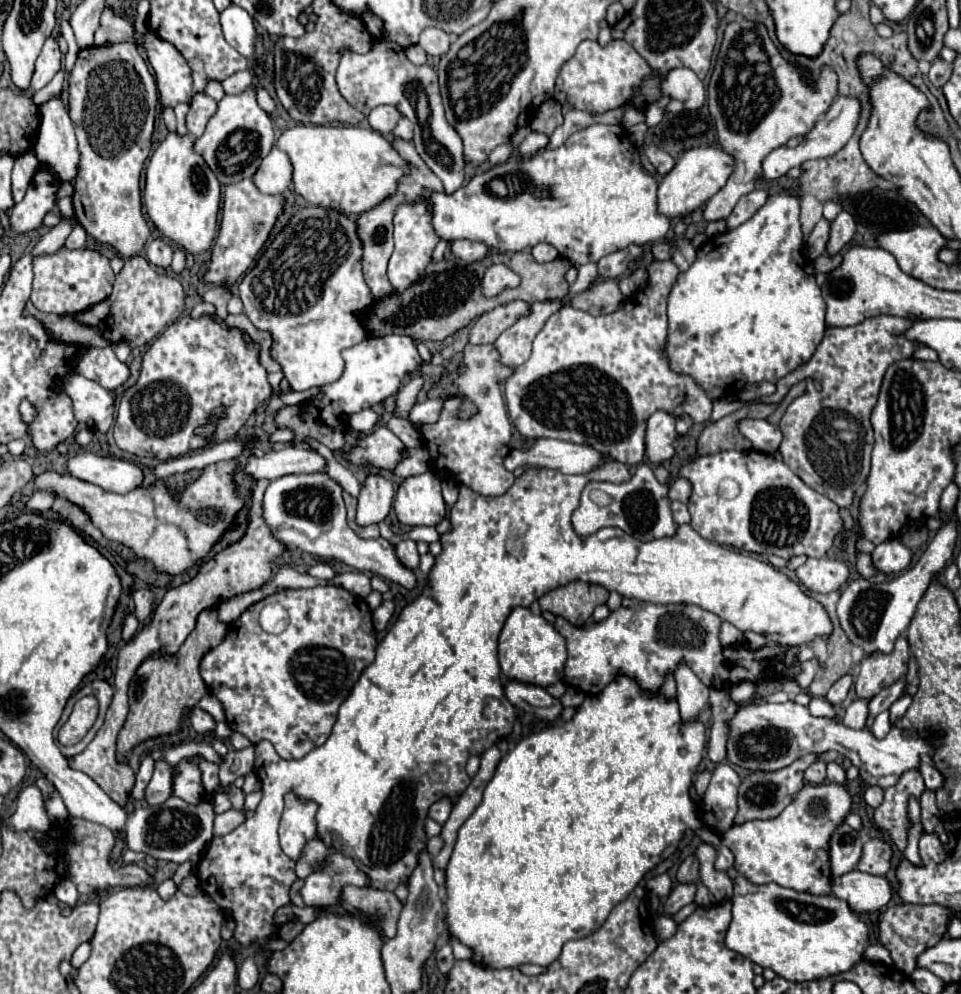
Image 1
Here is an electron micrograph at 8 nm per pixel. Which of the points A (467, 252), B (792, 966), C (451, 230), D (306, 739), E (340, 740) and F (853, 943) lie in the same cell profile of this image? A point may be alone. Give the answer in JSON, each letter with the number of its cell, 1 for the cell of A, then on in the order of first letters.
{"A":1,"B":2,"C":3,"D":4,"E":5,"F":2}

